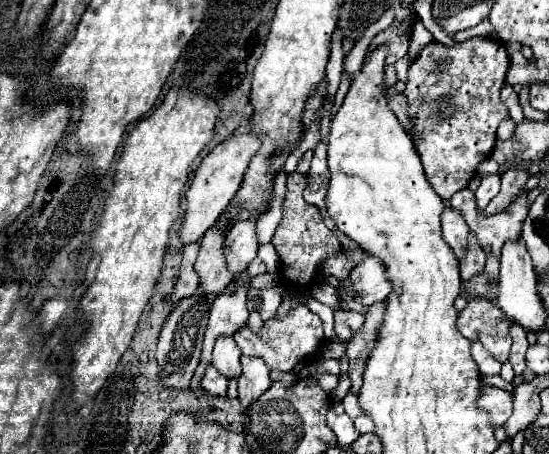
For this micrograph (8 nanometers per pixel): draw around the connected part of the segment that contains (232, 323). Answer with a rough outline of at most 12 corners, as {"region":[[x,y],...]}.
{"region":[[249,275],[235,279],[237,291],[215,299],[191,389],[211,365],[217,337],[233,335],[249,317]]}

